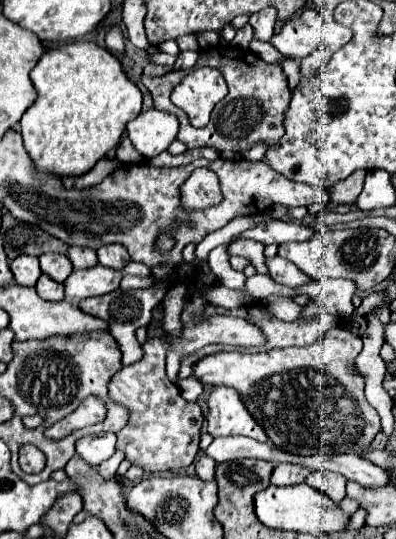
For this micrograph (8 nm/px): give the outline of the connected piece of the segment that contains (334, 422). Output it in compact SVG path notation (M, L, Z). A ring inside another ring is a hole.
M333 327L313 345L271 349L265 353L215 353L195 365L195 377L205 385L231 385L241 391L249 413L263 425L269 439L289 453L363 453L379 431L379 415L367 403L363 379L355 375L349 363L361 353L363 341L345 329Z

